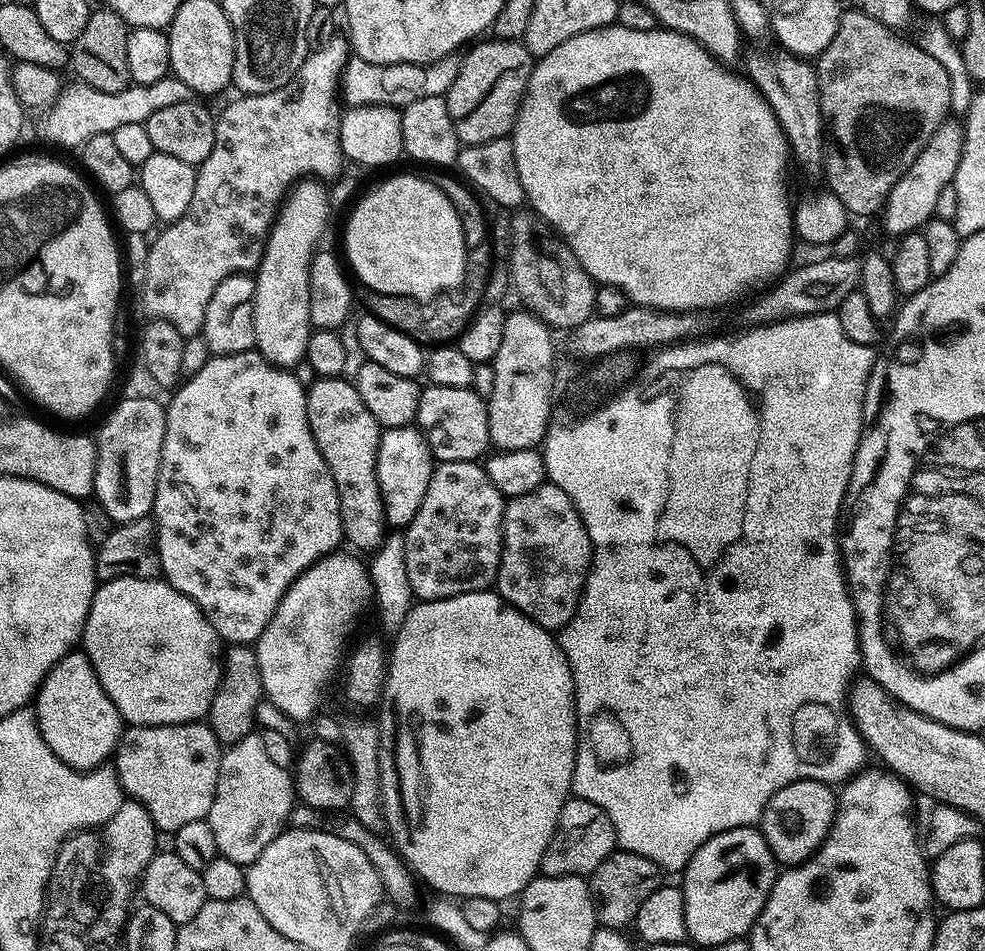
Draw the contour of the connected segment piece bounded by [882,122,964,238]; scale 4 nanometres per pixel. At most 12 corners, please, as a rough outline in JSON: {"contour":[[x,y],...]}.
{"contour":[[938,126],[890,190],[889,237],[923,229],[956,176],[964,129]]}

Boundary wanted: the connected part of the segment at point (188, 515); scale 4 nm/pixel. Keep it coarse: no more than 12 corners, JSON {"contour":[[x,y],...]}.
{"contour":[[255,350],[166,404],[163,579],[229,645],[344,540],[305,385]]}

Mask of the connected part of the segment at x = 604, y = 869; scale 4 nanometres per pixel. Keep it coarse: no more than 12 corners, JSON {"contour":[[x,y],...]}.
{"contour":[[614,850],[592,871],[596,919],[631,925],[665,883],[658,862]]}

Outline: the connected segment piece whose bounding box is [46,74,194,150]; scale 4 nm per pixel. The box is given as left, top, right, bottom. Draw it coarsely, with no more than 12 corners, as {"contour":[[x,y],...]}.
{"contour":[[171,74],[118,94],[72,82],[47,109],[48,140],[79,149],[94,134],[144,124],[193,99]]}

